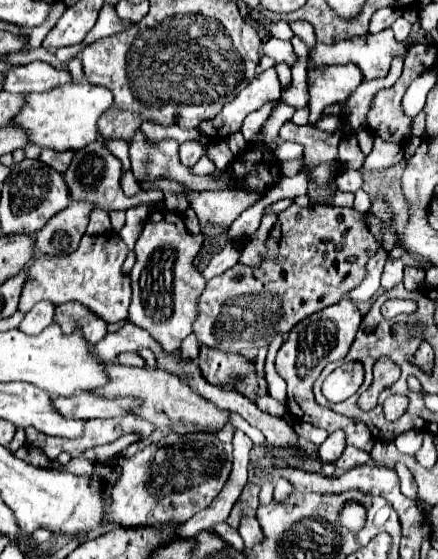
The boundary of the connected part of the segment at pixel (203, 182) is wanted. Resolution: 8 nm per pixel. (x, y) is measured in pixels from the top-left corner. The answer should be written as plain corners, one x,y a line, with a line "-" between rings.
137,131
129,147
131,147
129,149
131,169
137,181
151,181
157,177
167,177
167,179
185,183
193,191
231,189
229,179
193,175
185,165
181,165
179,143
175,139
163,141
159,145
145,145
143,133

